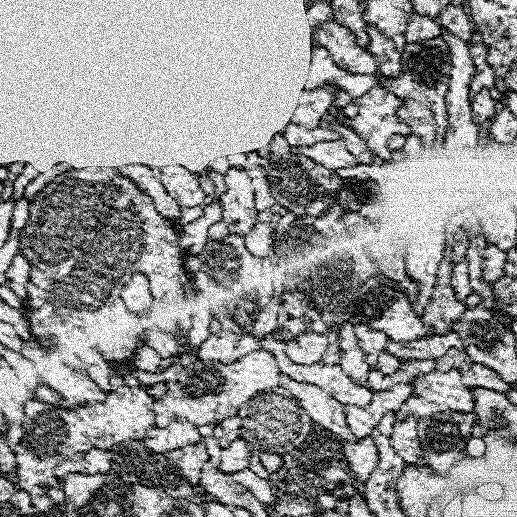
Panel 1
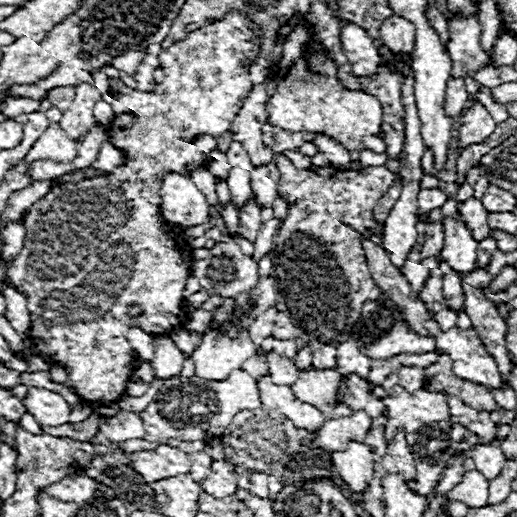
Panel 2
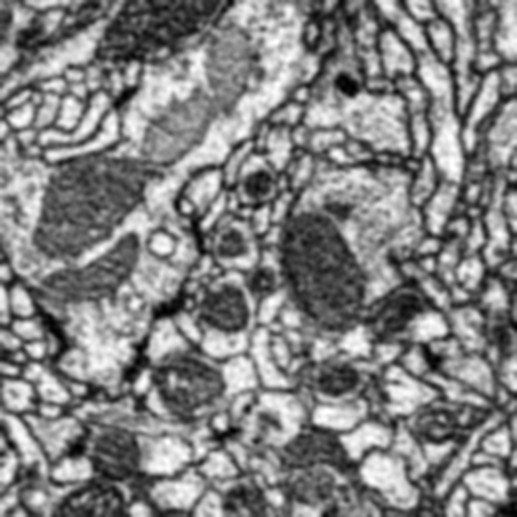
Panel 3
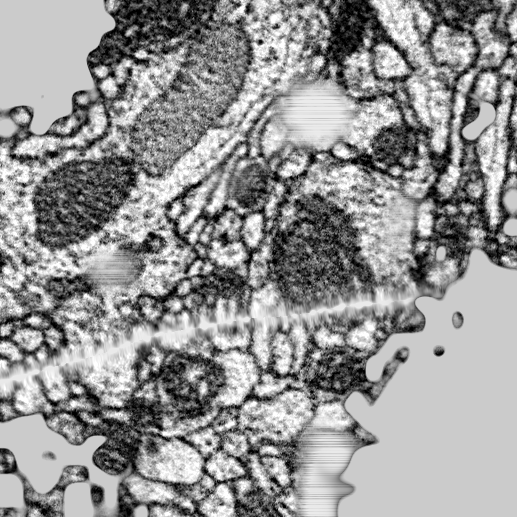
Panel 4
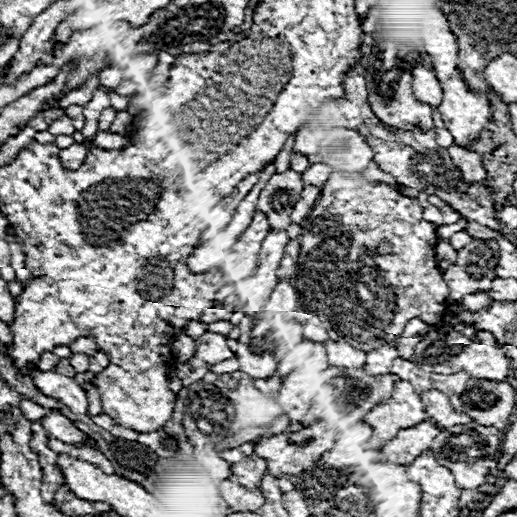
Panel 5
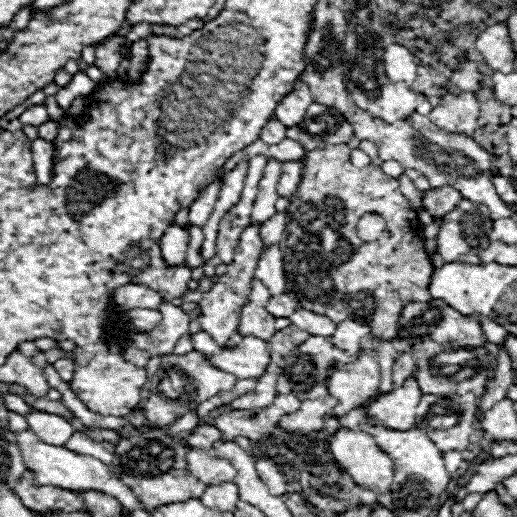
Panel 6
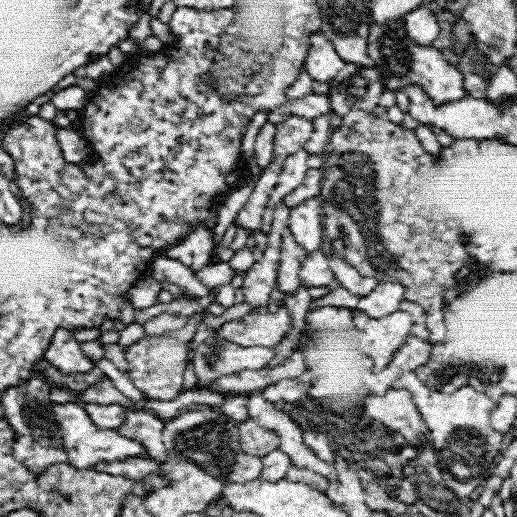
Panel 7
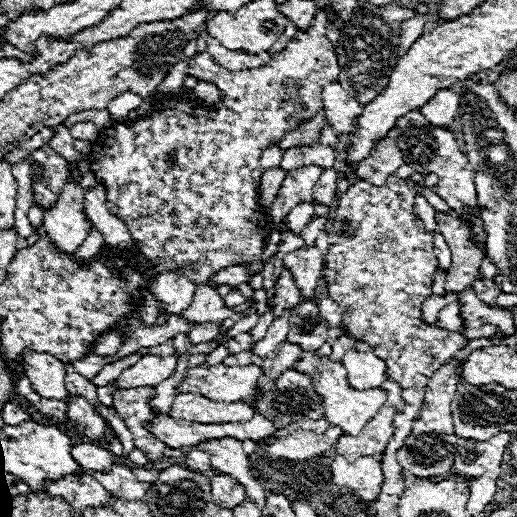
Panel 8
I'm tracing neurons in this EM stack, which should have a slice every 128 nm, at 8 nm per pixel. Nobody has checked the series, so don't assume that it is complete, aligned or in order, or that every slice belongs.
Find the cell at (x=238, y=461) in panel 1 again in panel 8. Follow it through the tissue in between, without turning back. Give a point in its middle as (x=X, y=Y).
(x=227, y=493)

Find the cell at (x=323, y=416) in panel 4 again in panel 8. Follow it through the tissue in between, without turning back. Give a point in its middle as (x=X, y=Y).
(x=299, y=446)

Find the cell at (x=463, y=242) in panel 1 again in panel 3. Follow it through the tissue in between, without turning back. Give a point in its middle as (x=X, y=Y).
(x=477, y=238)

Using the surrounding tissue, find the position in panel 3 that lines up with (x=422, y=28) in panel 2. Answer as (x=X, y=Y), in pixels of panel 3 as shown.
(x=457, y=29)

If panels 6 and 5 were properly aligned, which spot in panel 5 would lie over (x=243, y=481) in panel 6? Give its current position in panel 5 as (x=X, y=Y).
(x=270, y=510)

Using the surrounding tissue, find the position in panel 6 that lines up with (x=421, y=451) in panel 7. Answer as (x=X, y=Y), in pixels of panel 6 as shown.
(x=371, y=489)

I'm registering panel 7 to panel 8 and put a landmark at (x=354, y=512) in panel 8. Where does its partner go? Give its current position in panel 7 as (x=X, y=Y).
(x=386, y=442)

